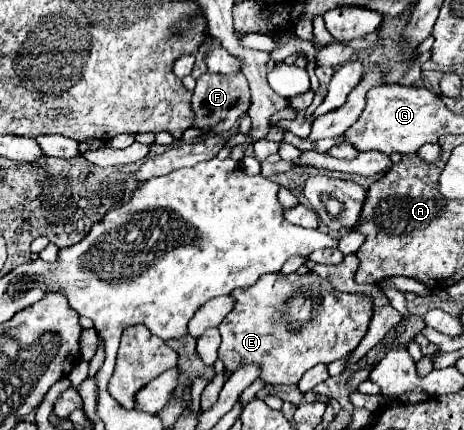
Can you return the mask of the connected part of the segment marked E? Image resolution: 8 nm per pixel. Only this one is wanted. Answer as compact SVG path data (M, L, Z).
M266 273L252 287L234 289L230 295L236 303L220 325L222 345L218 349L218 355L224 361L224 369L228 373L256 363L260 367L260 379L268 385L298 385L300 377L314 365L332 363L354 351L366 335L368 321L372 317L372 303L368 297L364 297L362 293L340 293L316 273Z

